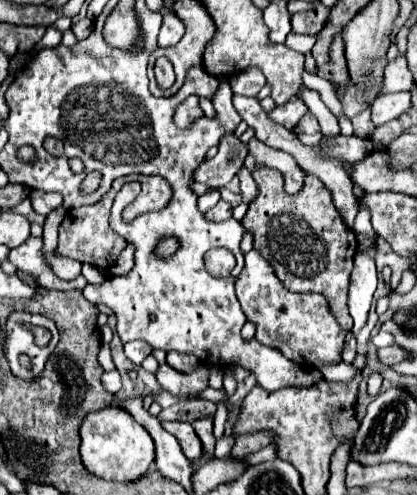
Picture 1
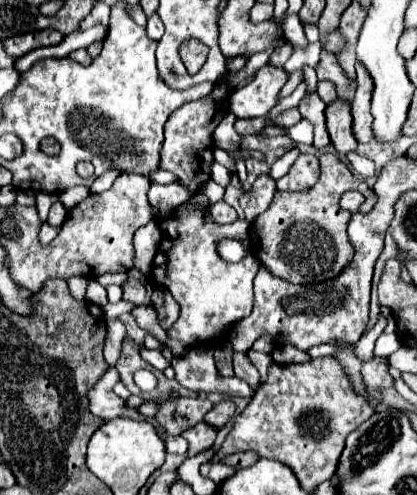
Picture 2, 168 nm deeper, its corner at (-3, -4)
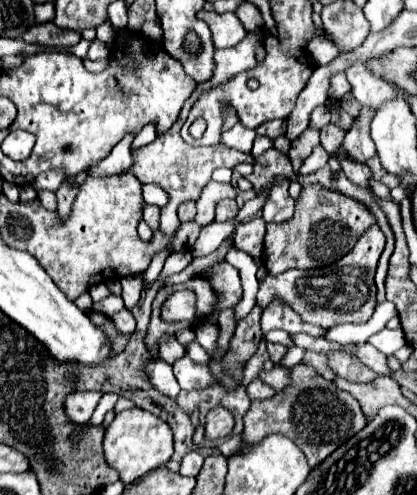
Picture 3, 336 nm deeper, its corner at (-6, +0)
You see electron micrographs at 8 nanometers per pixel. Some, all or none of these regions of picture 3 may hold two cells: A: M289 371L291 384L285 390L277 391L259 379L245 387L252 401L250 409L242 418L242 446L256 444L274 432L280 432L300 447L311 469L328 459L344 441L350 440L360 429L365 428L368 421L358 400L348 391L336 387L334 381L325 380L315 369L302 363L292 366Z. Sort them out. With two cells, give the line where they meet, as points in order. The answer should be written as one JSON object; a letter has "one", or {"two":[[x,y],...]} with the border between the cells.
{"A":{"two":[[277,391],[269,398],[252,400]]}}

